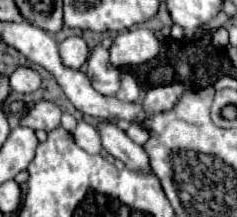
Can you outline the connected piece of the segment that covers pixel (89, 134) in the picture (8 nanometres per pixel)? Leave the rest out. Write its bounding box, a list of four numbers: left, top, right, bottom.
[72,121,102,153]

